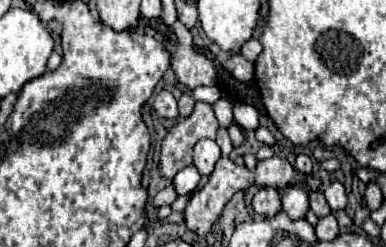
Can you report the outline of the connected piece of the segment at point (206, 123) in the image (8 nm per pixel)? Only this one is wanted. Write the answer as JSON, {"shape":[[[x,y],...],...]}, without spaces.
{"shape":[[[197,102],[191,116],[177,120],[163,144],[159,158],[159,174],[163,178],[173,178],[181,168],[193,164],[193,146],[203,138],[215,138],[219,124],[211,110],[211,104]]]}

